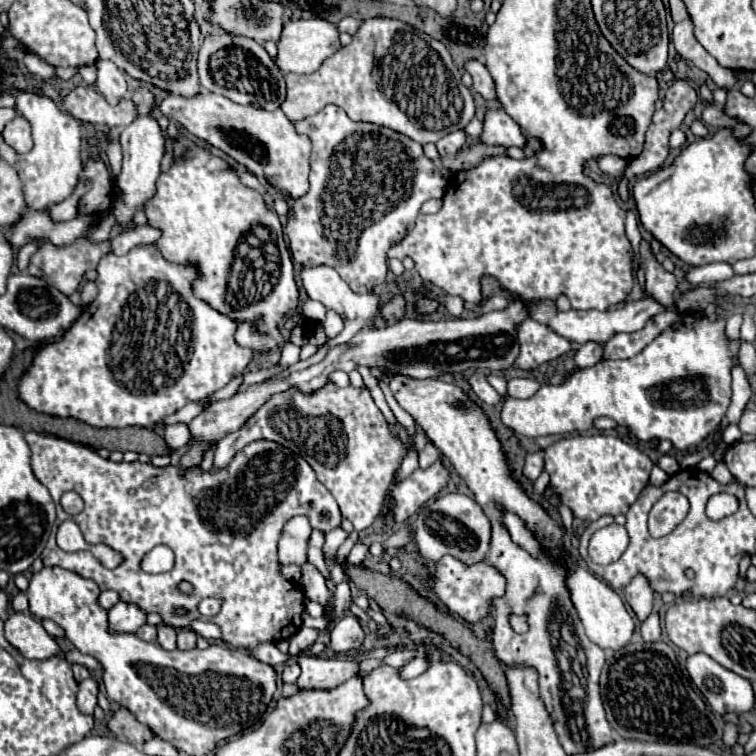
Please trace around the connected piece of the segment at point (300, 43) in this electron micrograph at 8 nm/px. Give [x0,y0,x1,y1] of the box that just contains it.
[278,18,340,74]

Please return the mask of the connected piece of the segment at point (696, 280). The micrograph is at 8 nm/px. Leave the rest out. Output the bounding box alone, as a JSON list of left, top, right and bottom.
[686,262,734,284]

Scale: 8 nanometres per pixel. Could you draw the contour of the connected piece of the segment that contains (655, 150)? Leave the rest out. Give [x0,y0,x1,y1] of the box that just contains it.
[618,78,698,201]

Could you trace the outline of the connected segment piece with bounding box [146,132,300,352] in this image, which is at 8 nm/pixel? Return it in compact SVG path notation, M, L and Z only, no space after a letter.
M180 132L180 136L174 140L174 160L172 160L172 164L170 164L170 170L168 170L168 172L162 172L160 178L156 180L156 194L154 194L154 198L146 204L146 216L148 216L148 222L150 222L152 226L156 226L156 228L162 230L162 238L156 242L156 246L162 250L164 258L166 258L168 262L186 264L186 262L192 262L192 260L194 260L194 262L198 264L198 268L200 268L200 278L194 282L194 292L196 292L198 298L206 300L206 302L208 302L210 306L214 306L218 312L222 312L222 314L226 314L226 316L230 316L230 318L236 318L236 320L238 320L238 318L256 318L258 314L264 318L262 324L260 324L260 332L252 330L248 322L242 322L242 324L238 326L238 330L236 330L236 342L238 342L240 346L250 346L250 348L254 348L254 350L258 350L258 352L268 352L268 350L276 348L276 346L282 342L280 322L286 318L286 314L288 314L290 310L296 310L296 308L298 308L298 300L300 300L300 298L298 298L298 286L296 286L296 282L294 282L292 258L290 258L288 246L286 246L286 242L284 242L282 224L280 224L280 220L278 220L278 214L264 202L264 198L262 198L256 190L248 188L248 186L244 186L244 184L240 182L238 172L236 172L228 162L224 162L222 158L210 154L210 152L204 150L200 144L192 142L186 134Z

